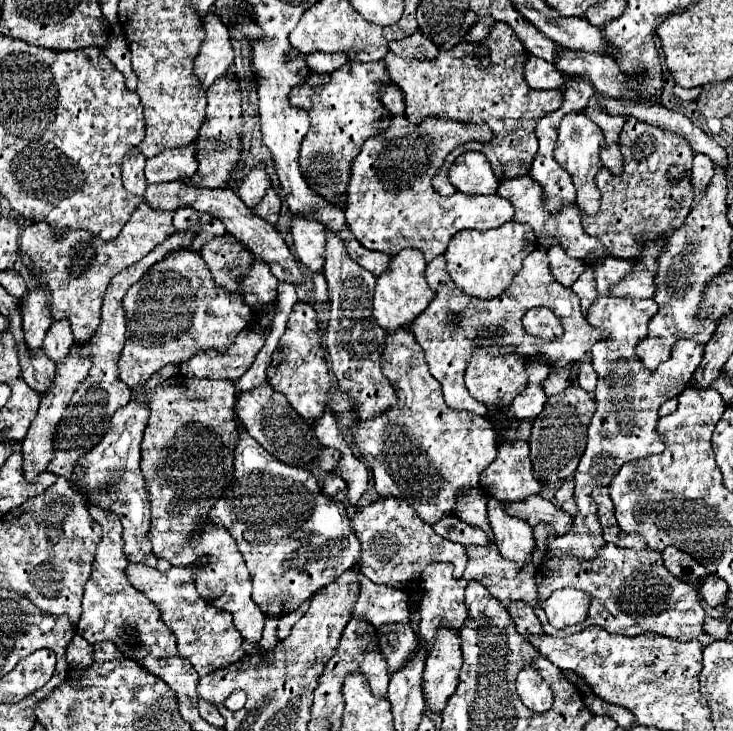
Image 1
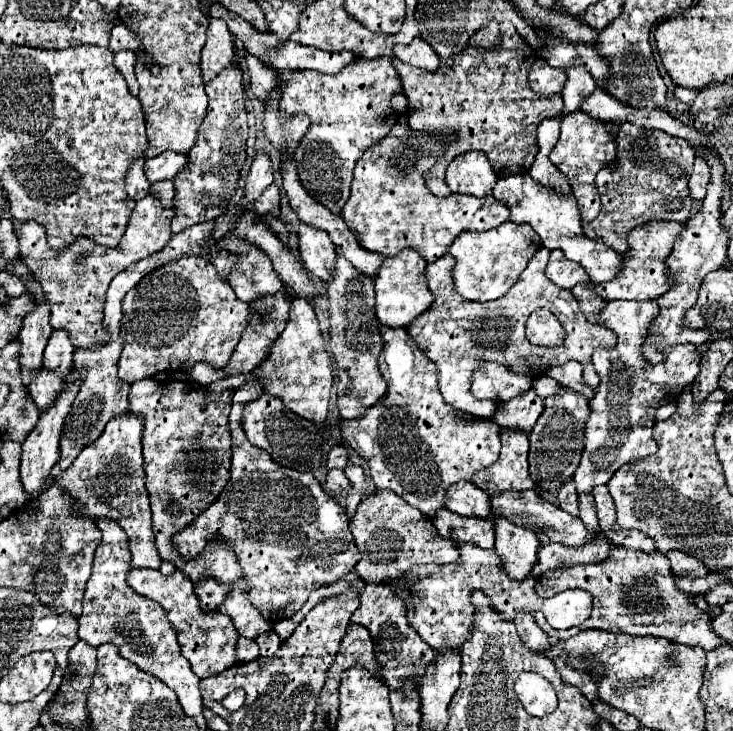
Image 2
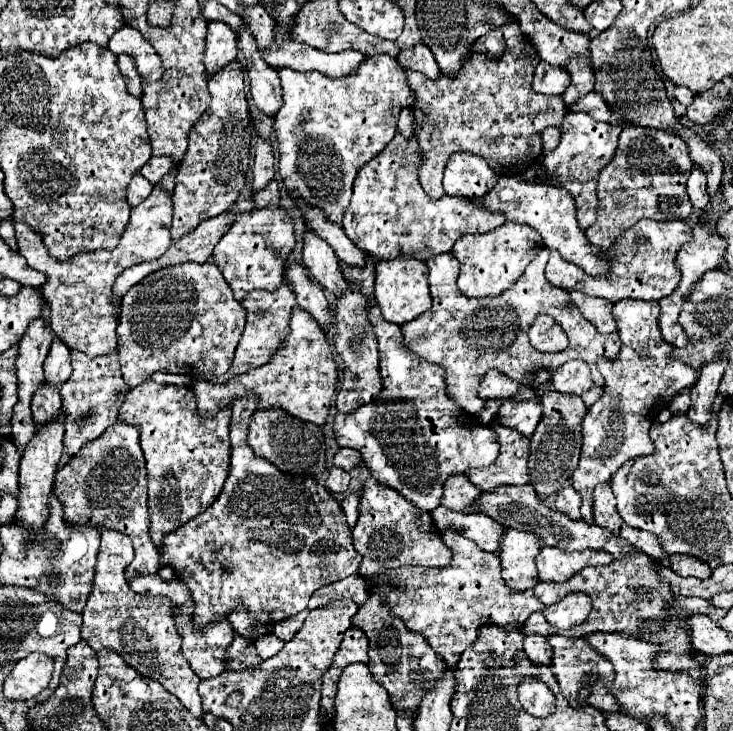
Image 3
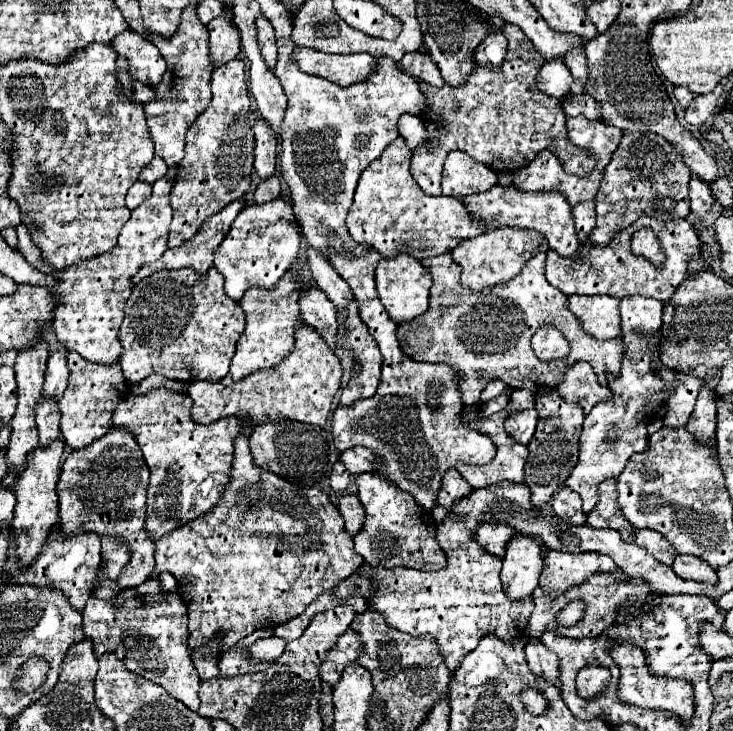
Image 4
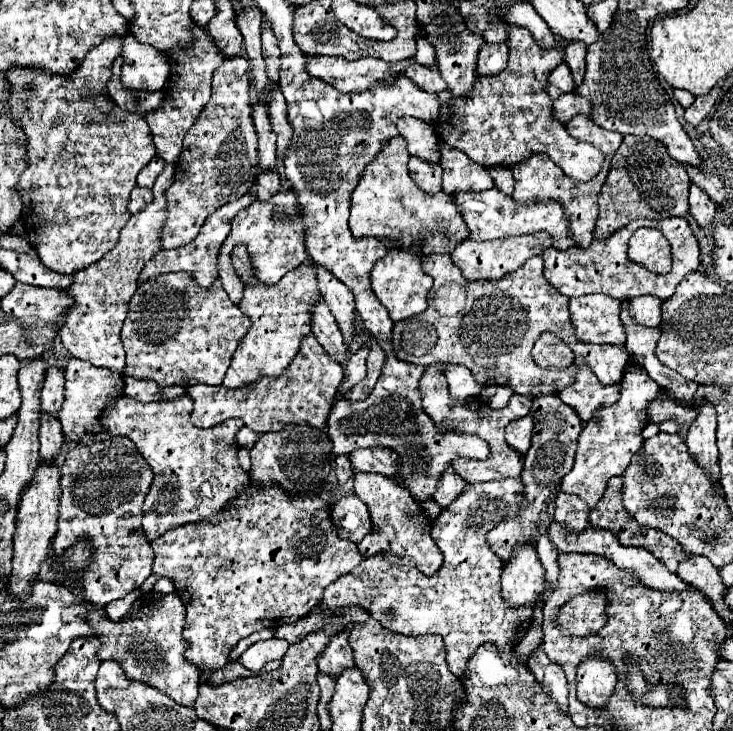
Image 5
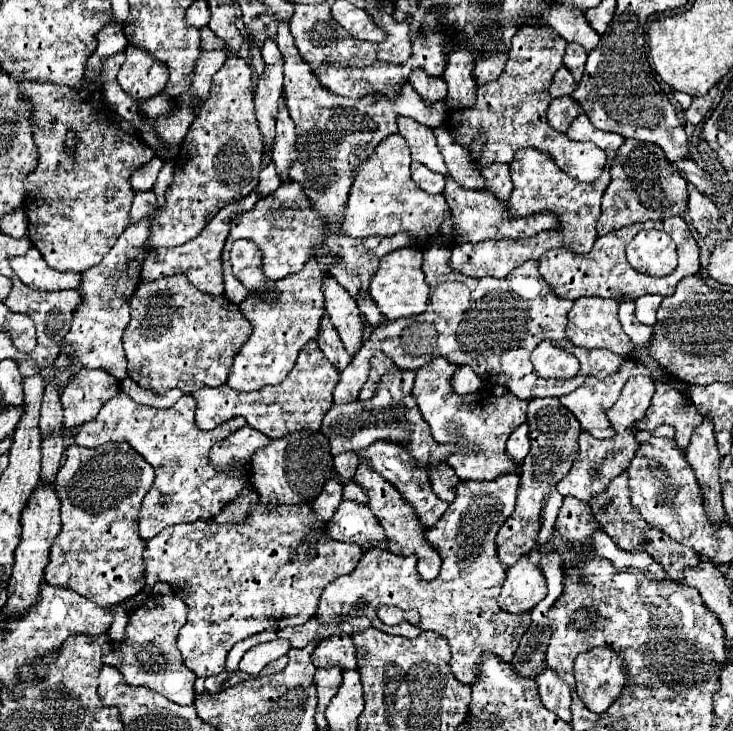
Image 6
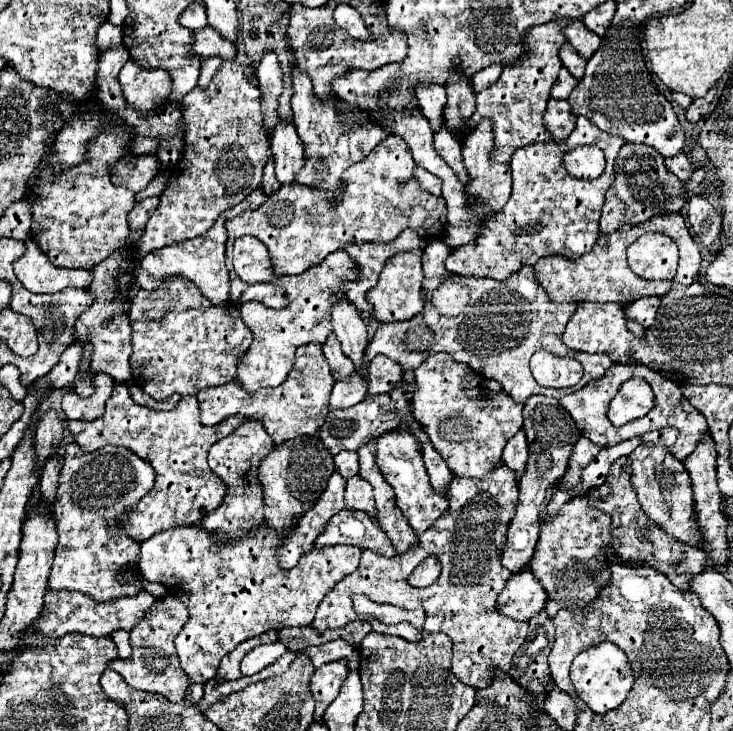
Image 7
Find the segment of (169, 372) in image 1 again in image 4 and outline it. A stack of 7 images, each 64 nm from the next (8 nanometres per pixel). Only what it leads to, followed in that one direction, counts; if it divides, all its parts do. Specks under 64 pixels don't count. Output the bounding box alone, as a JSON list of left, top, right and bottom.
[56,428,154,596]

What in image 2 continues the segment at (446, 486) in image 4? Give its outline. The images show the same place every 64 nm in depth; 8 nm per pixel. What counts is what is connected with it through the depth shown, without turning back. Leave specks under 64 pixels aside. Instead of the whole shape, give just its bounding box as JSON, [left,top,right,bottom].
[448,482,491,520]

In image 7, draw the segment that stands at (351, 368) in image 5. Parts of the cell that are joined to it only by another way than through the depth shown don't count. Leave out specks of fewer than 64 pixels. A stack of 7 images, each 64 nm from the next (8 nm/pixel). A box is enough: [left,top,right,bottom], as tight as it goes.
[330,240,614,408]

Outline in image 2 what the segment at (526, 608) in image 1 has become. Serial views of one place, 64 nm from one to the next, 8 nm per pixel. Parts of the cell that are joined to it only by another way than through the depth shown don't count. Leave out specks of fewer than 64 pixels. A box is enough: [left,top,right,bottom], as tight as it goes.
[514,612,550,652]

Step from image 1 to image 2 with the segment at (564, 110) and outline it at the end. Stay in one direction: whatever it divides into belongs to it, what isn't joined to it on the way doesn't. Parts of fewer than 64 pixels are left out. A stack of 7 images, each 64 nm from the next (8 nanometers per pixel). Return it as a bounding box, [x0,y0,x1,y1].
[562,68,596,116]

